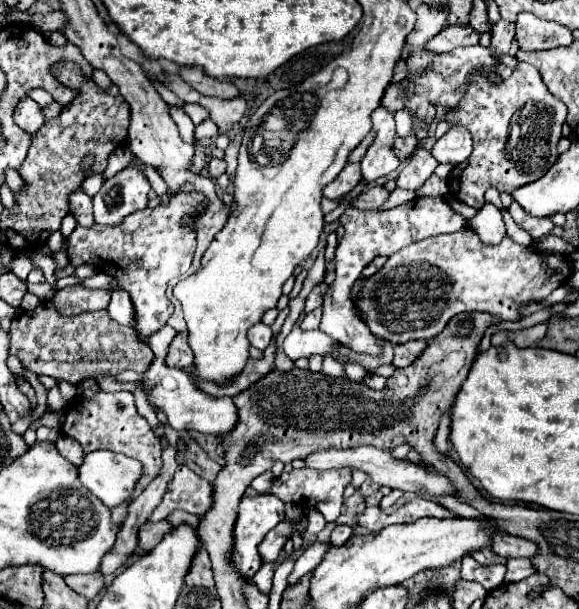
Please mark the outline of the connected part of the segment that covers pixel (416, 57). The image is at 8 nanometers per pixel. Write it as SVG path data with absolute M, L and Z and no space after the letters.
M500 19L498 23L492 23L492 45L490 47L466 47L466 49L456 49L450 53L434 53L434 51L424 51L424 49L412 49L412 53L406 57L408 65L408 77L398 83L390 83L388 89L384 91L382 97L382 107L390 113L398 113L402 109L410 111L416 119L422 123L432 123L436 115L436 105L442 107L456 107L460 99L464 97L468 89L468 77L474 73L486 75L488 81L492 83L502 83L500 75L496 73L496 67L500 65L500 57L510 51L510 41L514 37L514 23L508 23Z

